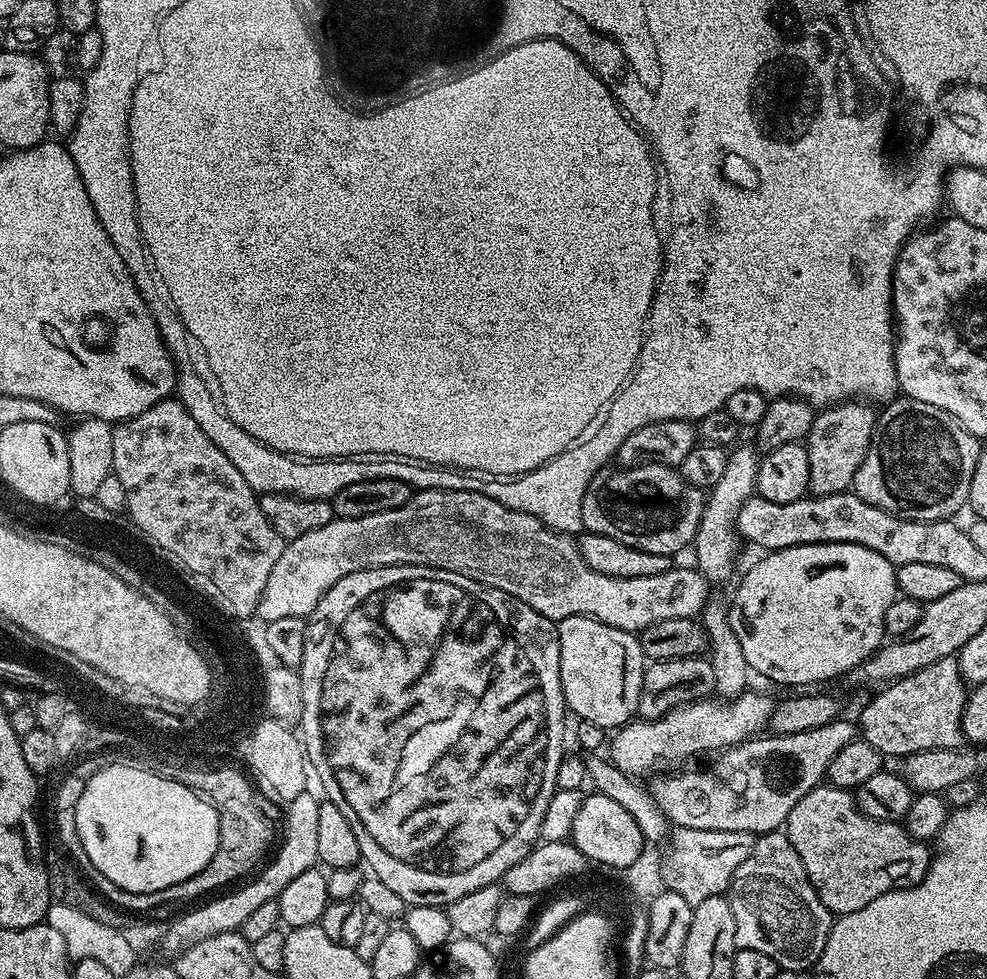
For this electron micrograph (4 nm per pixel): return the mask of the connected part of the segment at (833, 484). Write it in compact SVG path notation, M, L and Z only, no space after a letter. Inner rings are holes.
M853 398L833 404L817 411L812 428L806 437L806 447L810 458L810 482L808 490L814 496L829 496L851 489L854 474L866 458L872 431L876 429L877 409L871 403Z

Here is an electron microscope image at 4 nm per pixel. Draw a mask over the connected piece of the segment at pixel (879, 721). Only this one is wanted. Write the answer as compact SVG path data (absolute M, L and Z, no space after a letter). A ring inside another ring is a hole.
M947 656L914 674L903 676L901 680L893 680L877 692L880 693L860 712L858 732L866 742L870 742L870 746L874 746L885 758L892 758L892 756L903 758L922 750L934 750L933 745L940 744L940 740L936 740L936 724L956 724L956 720L962 722L966 681L960 673L956 656ZM944 712L956 712L956 720L944 720Z

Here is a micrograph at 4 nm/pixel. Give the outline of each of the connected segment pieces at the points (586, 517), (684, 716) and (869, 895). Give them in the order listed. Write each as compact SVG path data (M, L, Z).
M644 464L634 468L605 466L594 474L594 478L590 478L590 486L586 486L586 494L582 498L582 522L587 531L614 538L638 550L646 550L646 554L675 557L676 552L695 541L705 499L705 493L690 486L690 482L682 479L675 467L664 464Z
M749 690L735 696L733 700L705 698L681 708L670 710L656 720L633 719L611 737L610 760L618 770L631 778L641 778L647 772L660 774L673 766L680 766L683 760L704 752L707 748L723 750L735 748L744 740L759 737L769 727L774 700L764 692Z
M821 782L816 785L814 790L810 790L802 798L798 798L798 806L790 810L786 821L786 835L794 850L798 850L798 858L802 858L802 866L806 866L808 881L814 886L822 906L826 906L833 917L839 918L846 914L854 914L854 910L862 910L862 906L870 906L874 898L882 898L882 894L893 892L899 888L909 888L915 884L920 884L922 878L927 874L929 866L932 865L933 853L928 852L929 845L923 840L916 840L904 829L903 823L894 821L879 821L878 818L867 817L866 814L859 811L856 806L855 795L847 788L835 788L832 784Z

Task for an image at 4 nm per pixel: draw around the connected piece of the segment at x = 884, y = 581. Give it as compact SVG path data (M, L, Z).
M807 544L806 546L794 546L783 548L777 552L768 552L744 577L732 596L732 604L728 608L728 621L738 634L738 642L742 642L742 654L746 654L746 662L753 673L765 676L776 684L812 684L808 686L820 686L823 680L832 680L835 676L847 677L848 673L855 670L859 664L863 664L885 639L884 619L886 610L892 605L898 593L896 591L896 568L882 554L870 550L866 546L857 544Z

